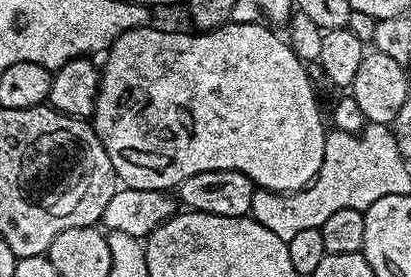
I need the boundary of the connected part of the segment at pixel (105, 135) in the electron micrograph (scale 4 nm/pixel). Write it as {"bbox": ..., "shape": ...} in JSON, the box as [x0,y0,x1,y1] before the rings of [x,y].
{"bbox":[91,22,327,192],"shape":[[[261,22],[252,24],[224,24],[213,32],[198,31],[197,36],[188,36],[185,32],[164,32],[161,28],[146,26],[124,32],[114,44],[107,49],[104,57],[105,68],[100,69],[101,84],[97,88],[97,101],[91,117],[91,123],[103,150],[107,150],[107,158],[111,158],[111,166],[115,170],[118,181],[126,188],[165,192],[176,189],[187,178],[200,172],[211,170],[235,170],[239,174],[247,174],[258,189],[266,192],[297,192],[313,183],[323,166],[325,157],[325,138],[327,124],[321,121],[321,108],[317,105],[317,92],[313,89],[313,80],[309,77],[306,61],[293,51],[292,44],[276,36],[272,27]]]}

